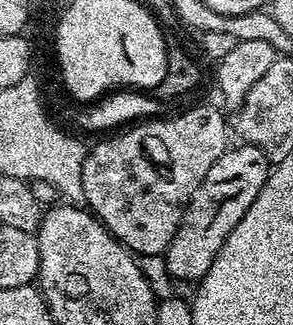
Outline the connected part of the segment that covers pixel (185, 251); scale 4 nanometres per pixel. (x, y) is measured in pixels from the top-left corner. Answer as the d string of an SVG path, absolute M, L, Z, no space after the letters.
M235 145L226 148L225 153L215 159L203 183L195 187L191 199L185 204L179 227L164 251L167 271L178 282L197 283L207 275L211 263L215 263L215 255L219 255L223 243L227 243L227 235L235 231L235 223L247 215L247 207L255 203L255 195L259 195L263 183L267 183L271 162L265 152L257 145Z

